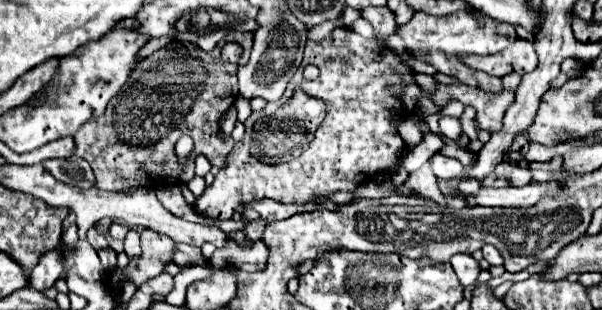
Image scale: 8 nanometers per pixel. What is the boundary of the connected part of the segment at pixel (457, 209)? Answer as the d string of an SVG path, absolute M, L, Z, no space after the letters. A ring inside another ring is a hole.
M430 160L420 169L408 174L406 182L398 187L397 194L416 195L440 205L449 205L454 210L456 216L462 214L462 212L472 212L476 208L476 206L469 207L464 201L458 198L447 198L441 193L437 184L437 178L432 174Z

